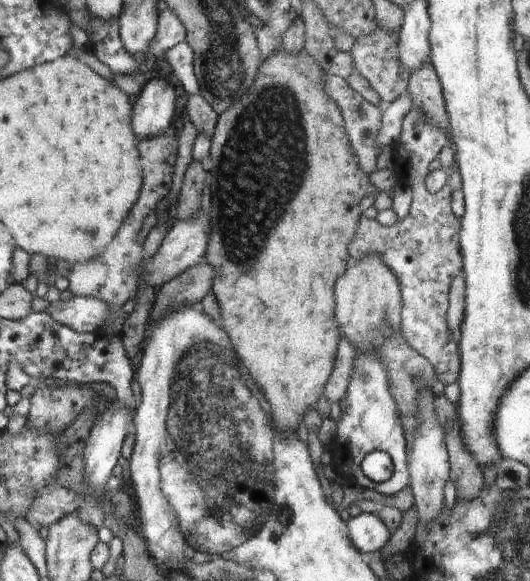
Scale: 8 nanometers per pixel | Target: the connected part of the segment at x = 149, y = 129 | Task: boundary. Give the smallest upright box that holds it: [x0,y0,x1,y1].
[132,78,180,140]

